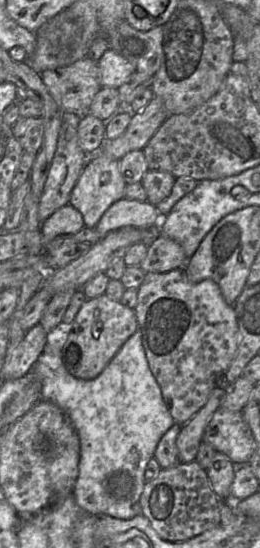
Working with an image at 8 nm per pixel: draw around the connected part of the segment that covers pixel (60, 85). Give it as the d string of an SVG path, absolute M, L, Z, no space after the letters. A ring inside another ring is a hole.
M85 57L69 66L47 69L41 76L61 109L80 116L87 113L95 95L102 89L98 61L90 57Z

